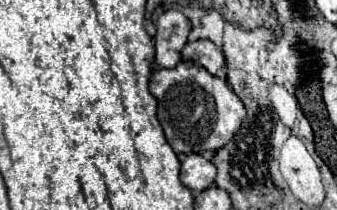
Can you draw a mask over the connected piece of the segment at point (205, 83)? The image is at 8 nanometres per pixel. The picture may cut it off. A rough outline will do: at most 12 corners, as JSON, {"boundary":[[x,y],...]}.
{"boundary":[[182,59],[150,91],[176,153],[224,147],[246,109],[232,87]]}

